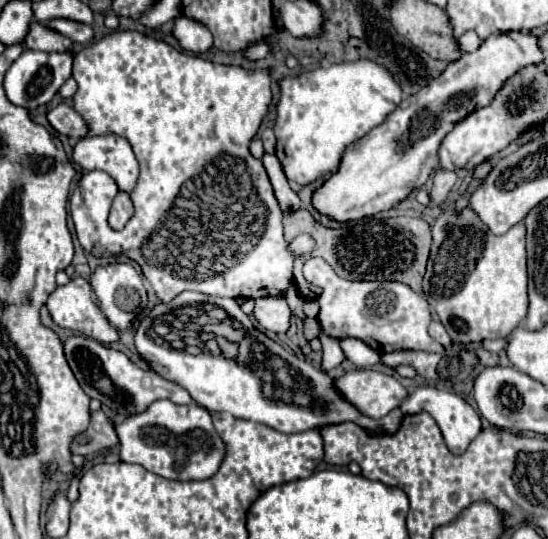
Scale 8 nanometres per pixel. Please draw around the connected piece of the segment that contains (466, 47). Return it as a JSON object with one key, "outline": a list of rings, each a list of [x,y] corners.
{"outline":[[[468,31],[466,35],[462,35],[458,39],[458,45],[460,45],[460,51],[462,53],[470,53],[470,51],[476,51],[480,47],[482,39],[478,39],[478,35],[474,35],[474,31]]]}

